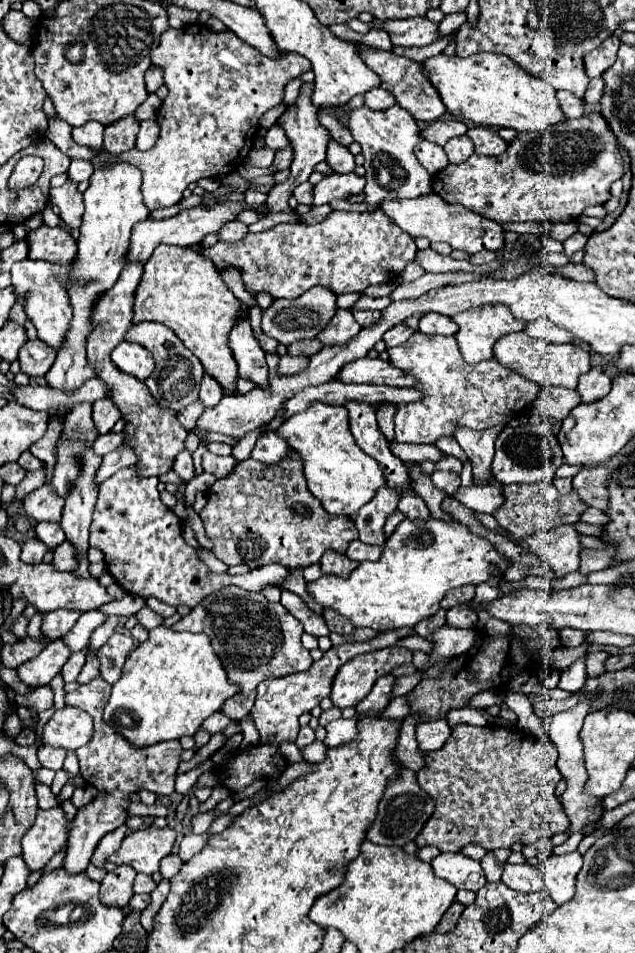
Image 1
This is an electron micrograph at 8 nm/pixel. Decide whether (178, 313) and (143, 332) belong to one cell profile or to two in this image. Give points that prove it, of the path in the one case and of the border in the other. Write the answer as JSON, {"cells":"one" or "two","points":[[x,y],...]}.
{"cells":"two","points":[[133,324],[151,321],[169,327],[178,335],[182,343],[198,357],[199,362],[202,362],[205,374]]}

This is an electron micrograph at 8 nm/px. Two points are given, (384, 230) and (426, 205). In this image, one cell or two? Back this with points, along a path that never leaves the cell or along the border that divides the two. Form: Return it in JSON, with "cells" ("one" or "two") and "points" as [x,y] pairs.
{"cells":"two","points":[[379,208],[390,218],[390,221],[396,227],[399,227],[404,233],[415,239]]}

